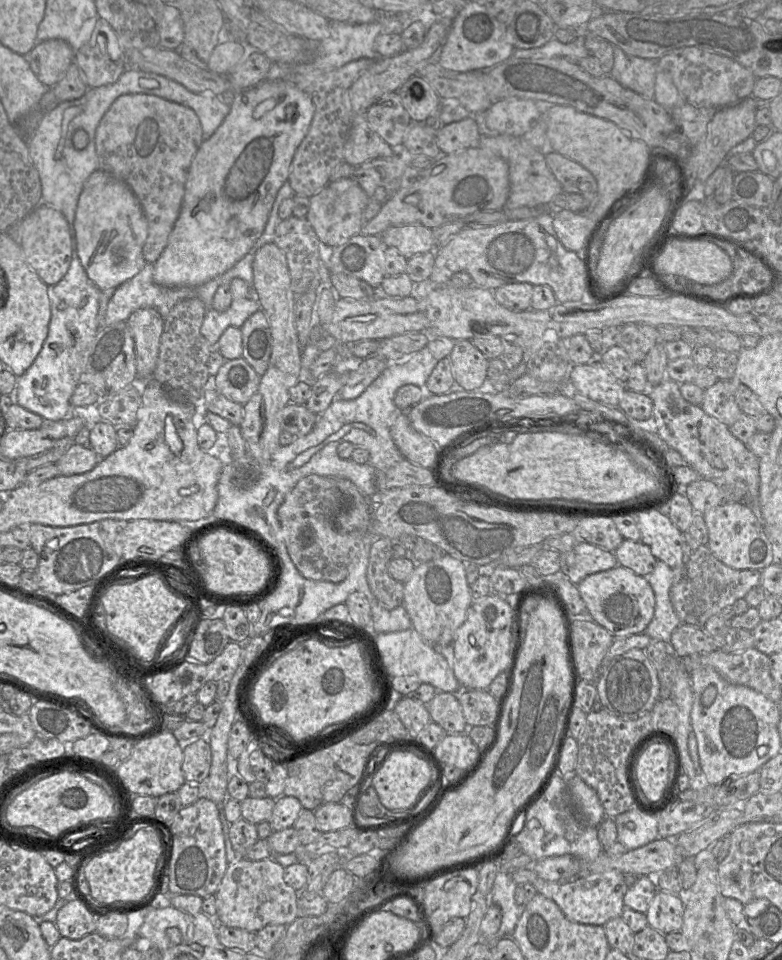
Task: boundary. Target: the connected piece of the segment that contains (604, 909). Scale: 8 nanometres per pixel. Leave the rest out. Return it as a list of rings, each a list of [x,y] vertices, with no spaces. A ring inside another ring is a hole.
[[[533,868],[519,870],[511,877],[517,885],[532,884],[539,894],[553,900],[566,918],[575,923],[604,926],[611,919],[621,917],[625,909],[624,895],[628,886],[625,883],[624,874],[617,870],[584,873],[567,882],[546,881],[539,877]]]

